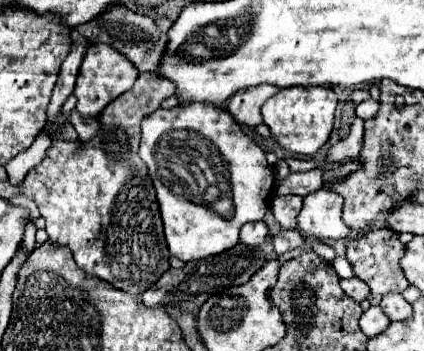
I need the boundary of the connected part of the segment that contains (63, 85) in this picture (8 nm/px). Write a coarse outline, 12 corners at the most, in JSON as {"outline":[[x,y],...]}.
{"outline":[[74,43],[64,59],[48,121],[72,95],[86,45]]}

